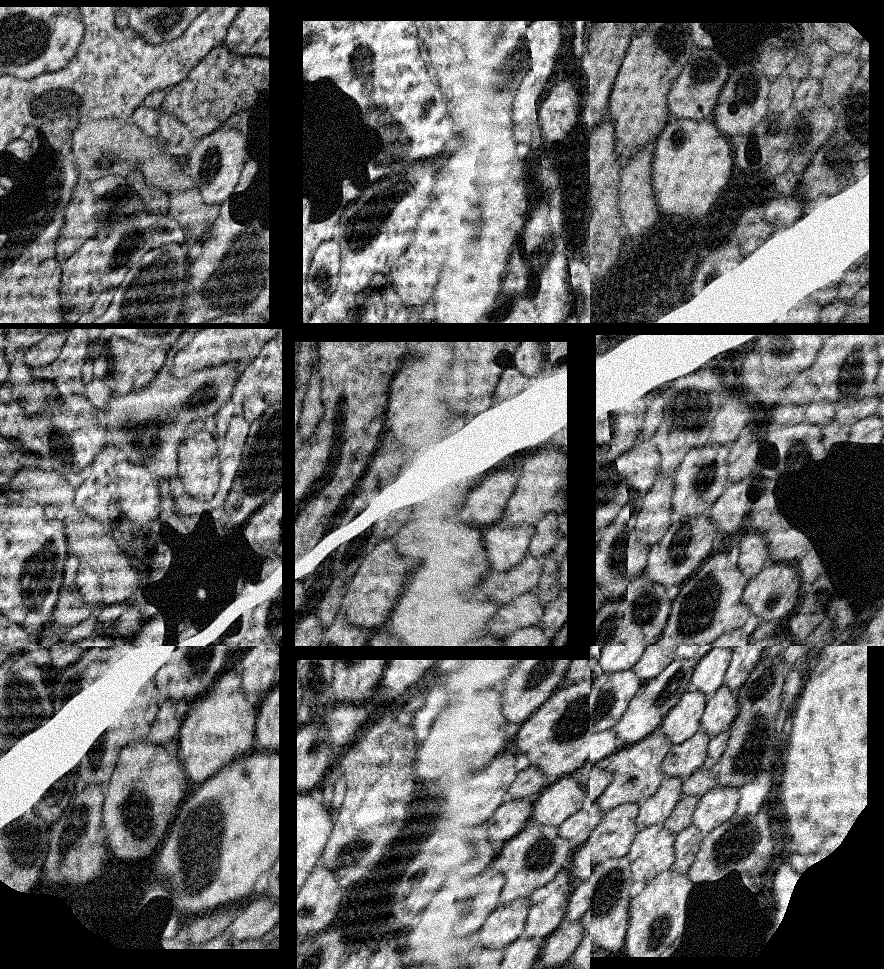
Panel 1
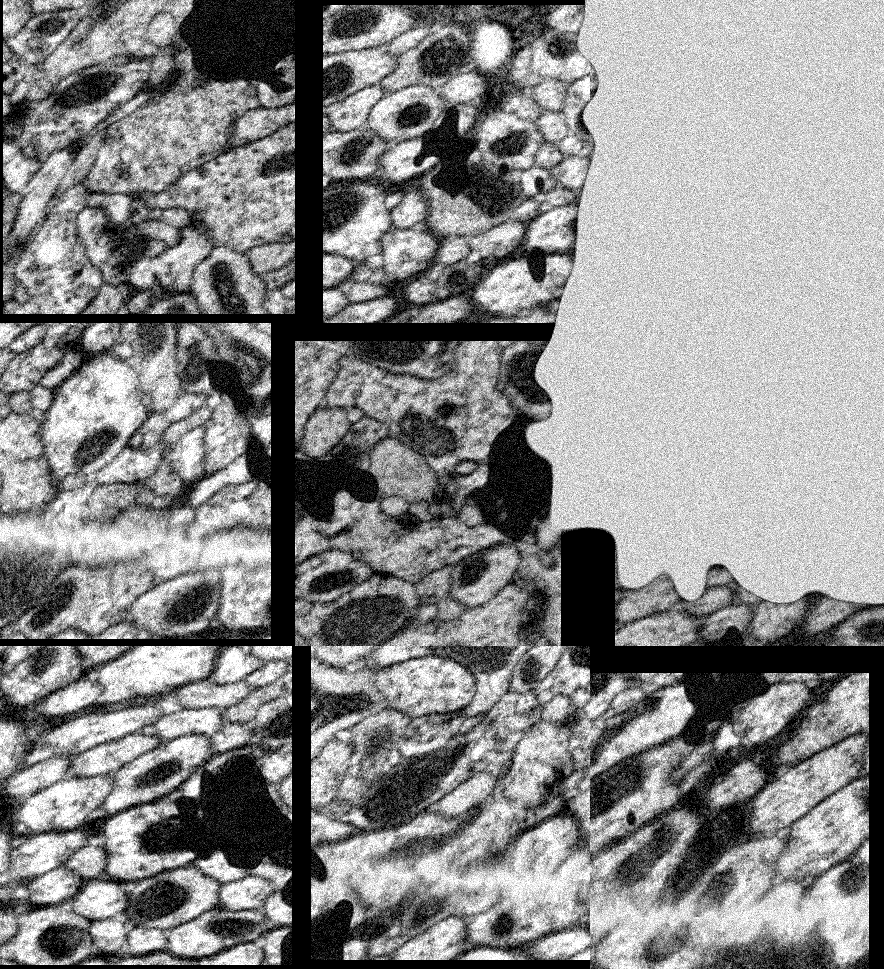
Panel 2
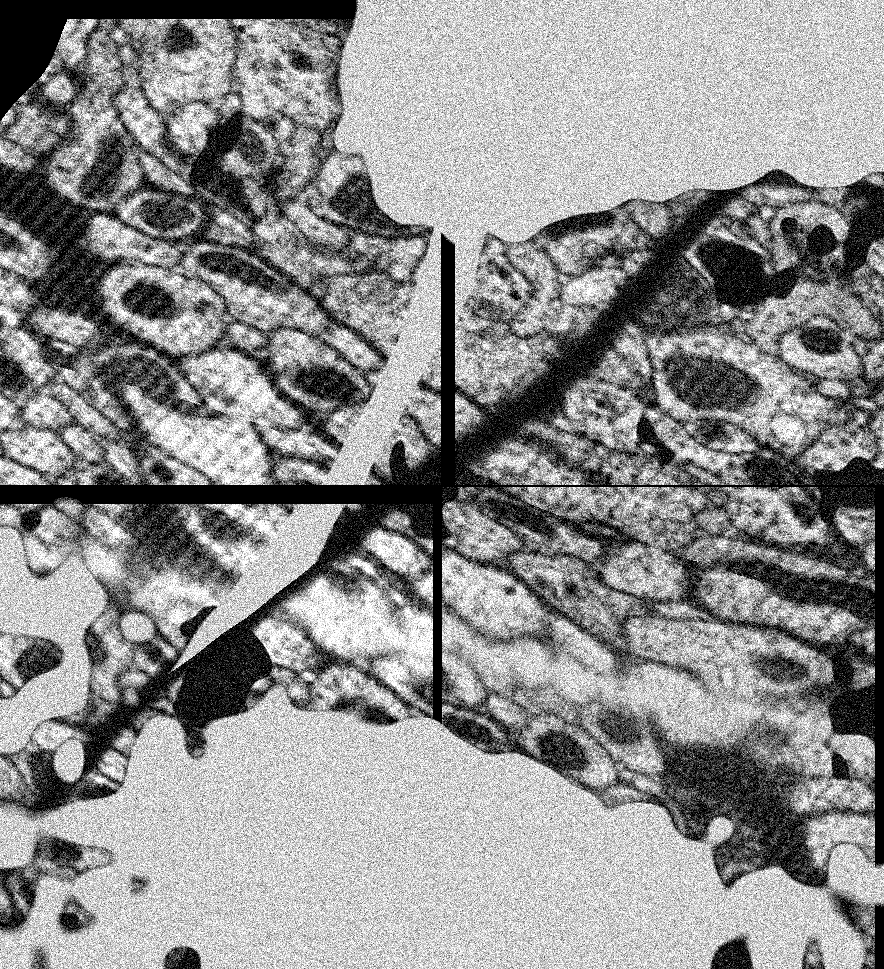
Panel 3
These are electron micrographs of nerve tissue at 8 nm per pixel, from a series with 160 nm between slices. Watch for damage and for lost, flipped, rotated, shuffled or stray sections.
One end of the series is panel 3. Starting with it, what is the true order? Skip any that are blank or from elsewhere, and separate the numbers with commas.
3, 1, 2

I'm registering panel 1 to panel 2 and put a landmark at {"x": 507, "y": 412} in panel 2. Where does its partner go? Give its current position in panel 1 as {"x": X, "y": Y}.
{"x": 146, "y": 27}

